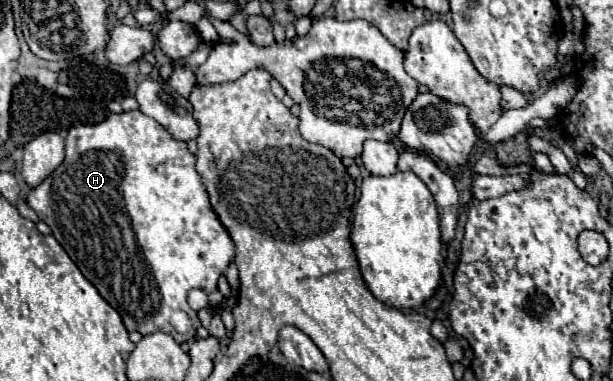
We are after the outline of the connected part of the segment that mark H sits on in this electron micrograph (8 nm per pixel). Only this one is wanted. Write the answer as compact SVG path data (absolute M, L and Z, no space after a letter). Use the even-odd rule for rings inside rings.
M141 110L135 112L123 112L123 114L109 114L103 122L99 124L85 124L85 126L75 126L69 130L67 140L65 140L65 160L61 162L61 166L49 176L45 178L37 188L29 190L27 196L27 204L37 212L37 216L53 230L55 240L65 248L65 252L69 254L69 258L77 264L77 268L81 270L81 274L97 288L97 292L119 312L119 316L123 318L123 324L129 332L137 330L143 336L153 334L153 332L167 332L171 334L179 344L183 342L191 342L195 338L197 328L201 326L197 312L189 308L187 304L187 294L193 288L201 288L205 294L217 290L217 280L225 274L227 266L233 262L235 258L235 244L231 242L227 230L223 228L223 224L219 222L217 214L213 212L209 198L207 198L207 190L203 190L201 178L195 170L195 156L187 150L185 142L173 140L171 134L167 134L167 130L163 130L153 118L147 118ZM175 310L185 310L189 314L189 318L193 320L193 330L189 330L187 334L179 334L173 330L173 326L169 324L169 318Z

